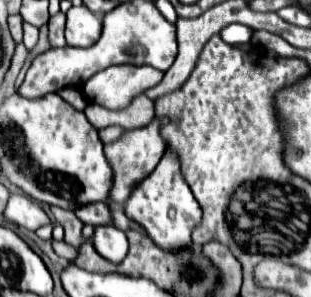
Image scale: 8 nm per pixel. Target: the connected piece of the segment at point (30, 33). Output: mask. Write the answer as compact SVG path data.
M24 22L24 46L28 50L32 50L36 46L36 42L38 42L38 28Z

